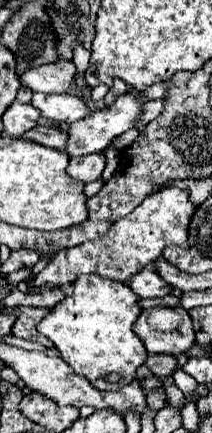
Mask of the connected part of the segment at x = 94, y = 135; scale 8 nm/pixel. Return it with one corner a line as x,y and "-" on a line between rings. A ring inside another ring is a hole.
133,91
117,97
113,105
93,111
89,117
83,117
69,125
67,153
89,155
103,151
113,137
129,131
135,123
135,115
141,111
143,103
133,97

